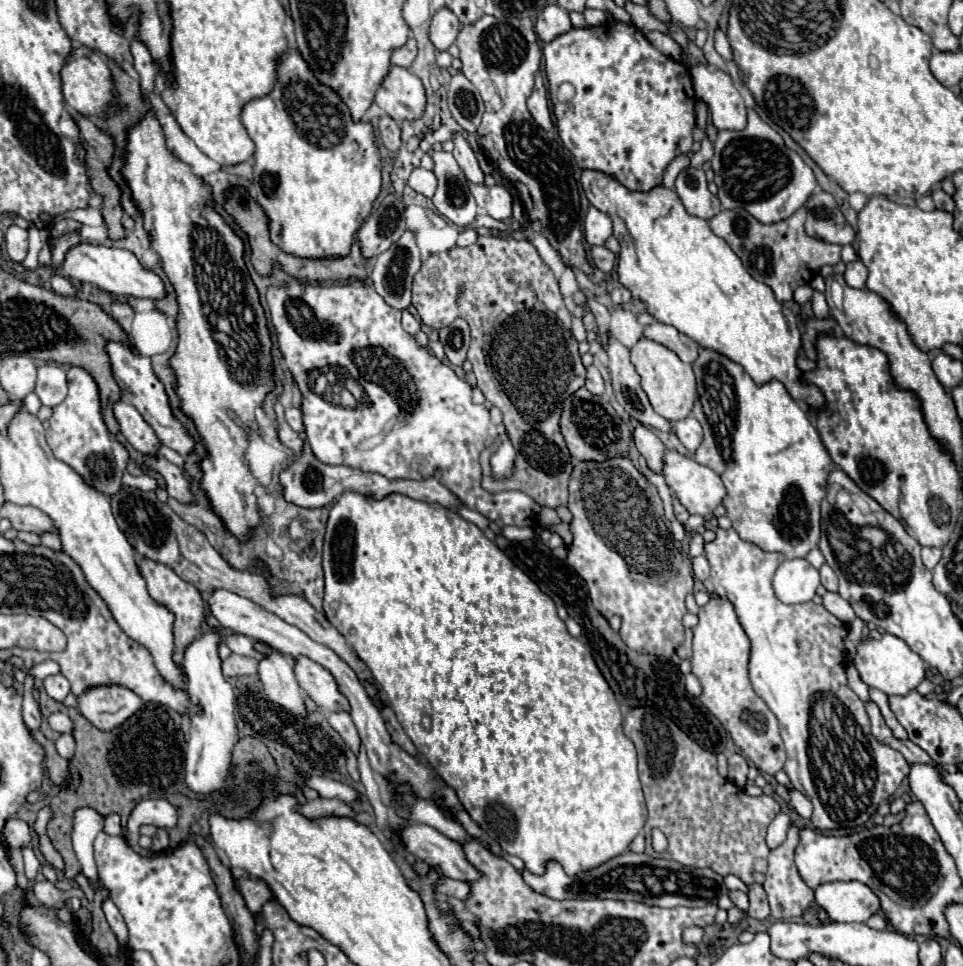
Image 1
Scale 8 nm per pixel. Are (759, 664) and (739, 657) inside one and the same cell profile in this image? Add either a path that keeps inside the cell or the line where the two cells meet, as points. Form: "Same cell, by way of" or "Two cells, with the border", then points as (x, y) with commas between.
Two cells, with the border (711, 595), (725, 597), (734, 606), (739, 622), (751, 641), (748, 669), (753, 690), (777, 717), (780, 735), (783, 740)

